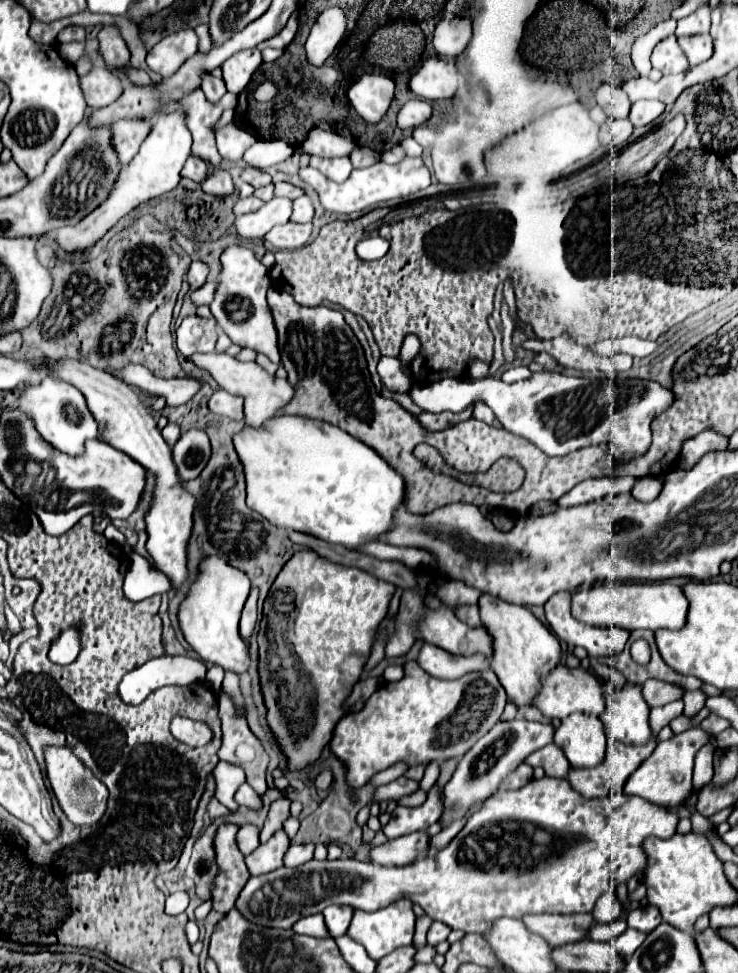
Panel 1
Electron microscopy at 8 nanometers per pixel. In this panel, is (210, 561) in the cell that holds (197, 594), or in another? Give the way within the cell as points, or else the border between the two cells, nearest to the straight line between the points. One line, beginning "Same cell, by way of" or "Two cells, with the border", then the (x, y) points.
Same cell, by way of (211, 581)

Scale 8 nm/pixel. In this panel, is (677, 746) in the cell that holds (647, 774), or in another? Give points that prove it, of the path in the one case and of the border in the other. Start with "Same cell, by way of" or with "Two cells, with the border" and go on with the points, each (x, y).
Same cell, by way of (657, 756)

